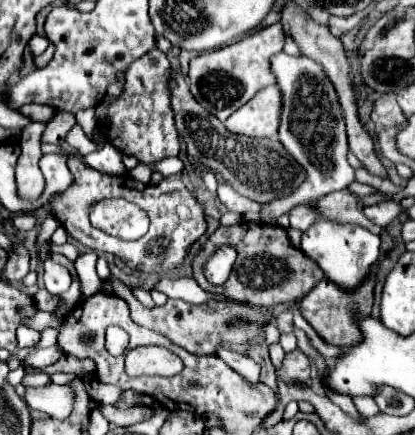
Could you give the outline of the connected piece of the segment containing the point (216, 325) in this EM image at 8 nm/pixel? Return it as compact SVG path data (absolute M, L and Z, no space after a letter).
M112 275L108 277L108 280L112 285L114 294L128 303L134 323L166 335L170 341L174 341L182 349L196 353L196 355L212 355L216 351L216 345L226 345L226 343L242 345L242 343L254 339L258 335L258 329L264 323L268 323L272 319L272 313L274 313L272 309L268 309L268 313L260 313L256 307L250 307L250 305L238 305L238 303L226 305L220 301L208 301L204 305L190 305L182 299L168 299L166 305L148 309L148 307L142 307L138 303L138 299L124 283Z

